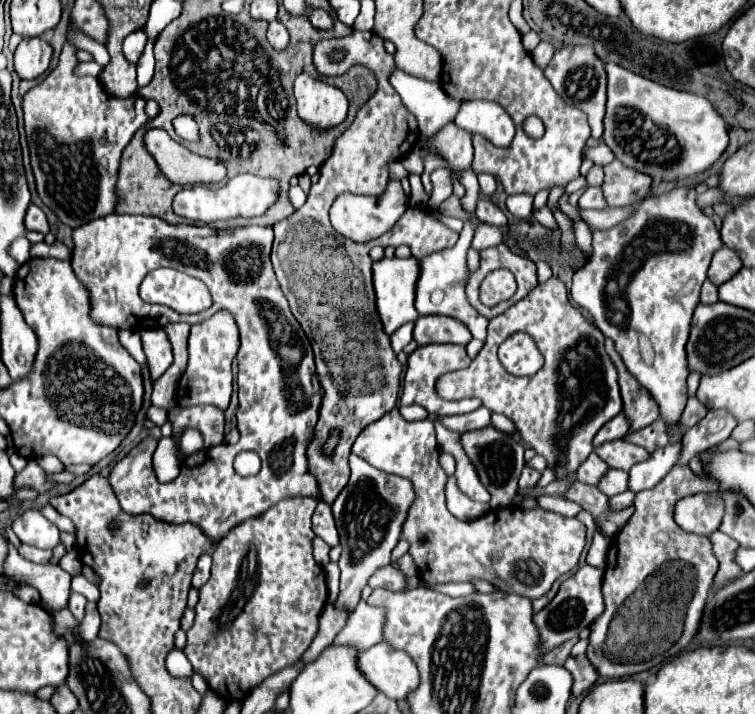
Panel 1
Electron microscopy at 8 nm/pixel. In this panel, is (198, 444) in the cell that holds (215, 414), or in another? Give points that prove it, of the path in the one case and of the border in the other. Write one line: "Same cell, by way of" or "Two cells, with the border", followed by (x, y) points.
Two cells, with the border (185, 456), (184, 452), (182, 451), (180, 443), (184, 431), (187, 431), (188, 429), (197, 429), (198, 431), (202, 432), (205, 441), (205, 448)

